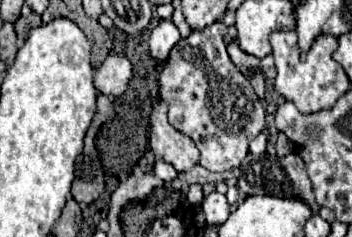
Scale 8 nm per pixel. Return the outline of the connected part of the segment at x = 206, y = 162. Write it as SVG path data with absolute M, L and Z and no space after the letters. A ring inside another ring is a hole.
M217 20L203 32L191 32L187 38L181 38L173 46L159 76L159 98L169 108L169 124L195 142L201 152L199 164L211 172L237 168L247 156L249 142L265 128L265 108L247 78L231 62L223 34L227 34L227 26ZM211 96L243 96L243 120L235 118L233 130L215 126L211 118Z

